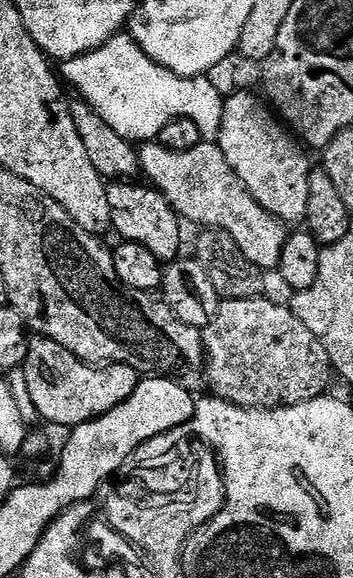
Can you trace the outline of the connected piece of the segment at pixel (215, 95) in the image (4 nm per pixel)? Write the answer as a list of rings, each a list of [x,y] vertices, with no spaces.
[[[121,33],[106,41],[98,49],[88,51],[73,59],[63,60],[62,79],[65,84],[73,83],[80,90],[79,98],[89,103],[92,110],[118,133],[118,137],[128,140],[133,145],[143,145],[149,141],[159,140],[162,129],[170,125],[172,119],[189,119],[198,125],[201,136],[216,137],[220,134],[220,122],[224,112],[225,96],[210,85],[206,77],[187,79],[175,75],[170,69],[155,63],[137,43],[132,40],[131,34]]]

